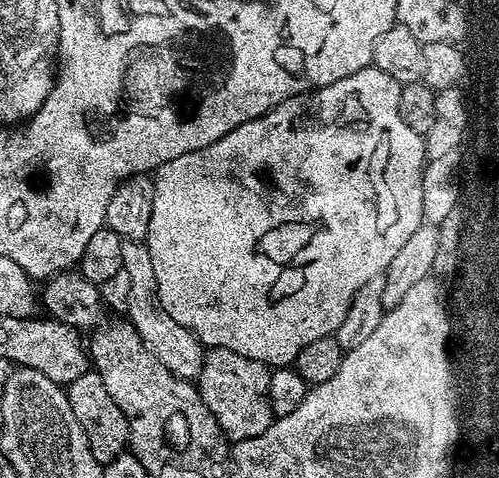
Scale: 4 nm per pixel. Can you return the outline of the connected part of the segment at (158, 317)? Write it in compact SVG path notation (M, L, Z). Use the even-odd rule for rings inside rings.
M125 239L122 243L122 267L126 275L130 275L130 303L126 314L127 320L131 321L148 350L173 375L185 379L199 378L206 346L189 329L182 327L182 323L166 315L162 307L162 299L158 299L158 278L154 275L154 263L150 259L147 244Z

